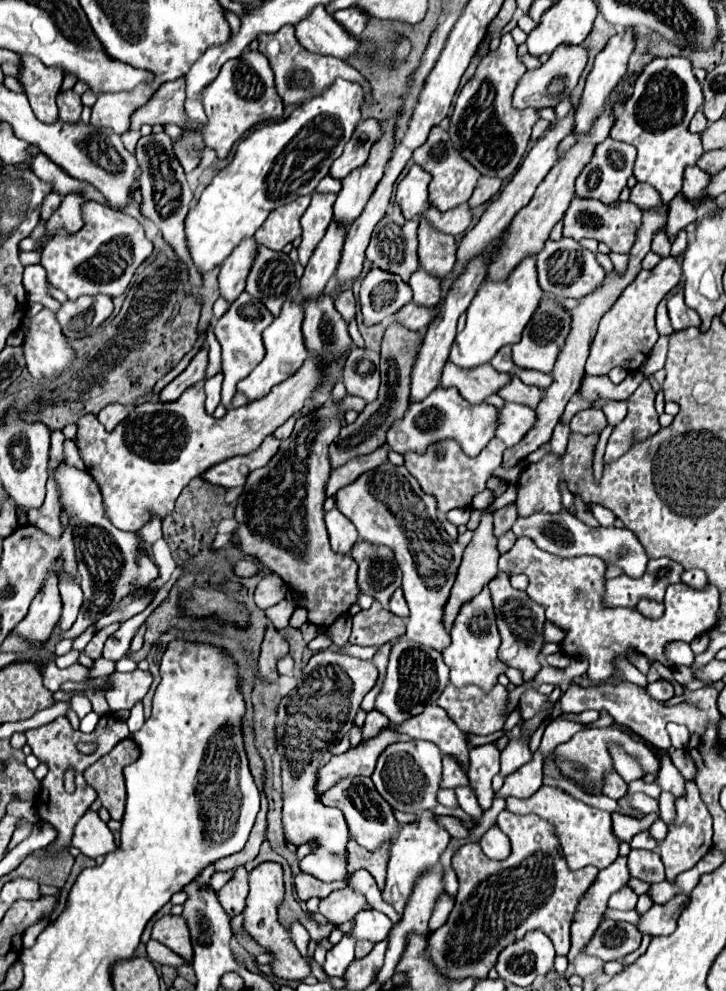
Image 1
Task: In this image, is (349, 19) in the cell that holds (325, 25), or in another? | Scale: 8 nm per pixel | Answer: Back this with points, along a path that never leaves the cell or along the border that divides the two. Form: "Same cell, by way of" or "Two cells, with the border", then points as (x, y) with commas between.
Two cells, with the border (332, 15), (337, 24), (340, 24), (341, 28), (344, 28), (349, 36), (356, 38)

